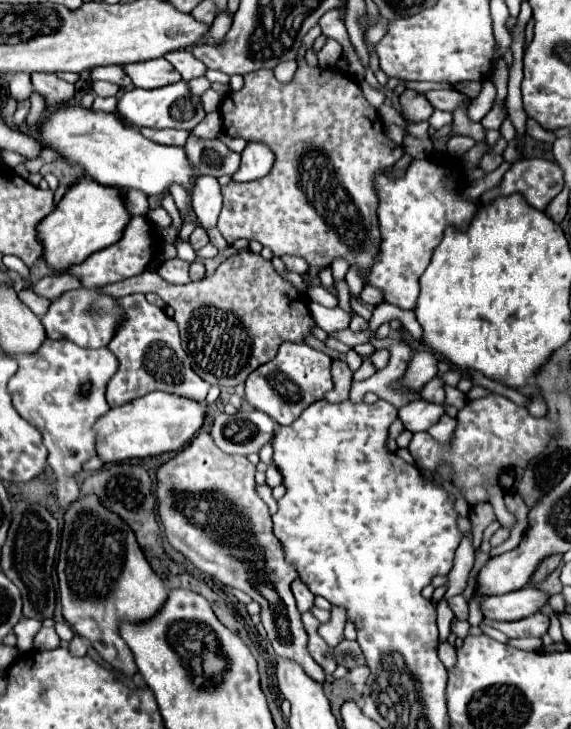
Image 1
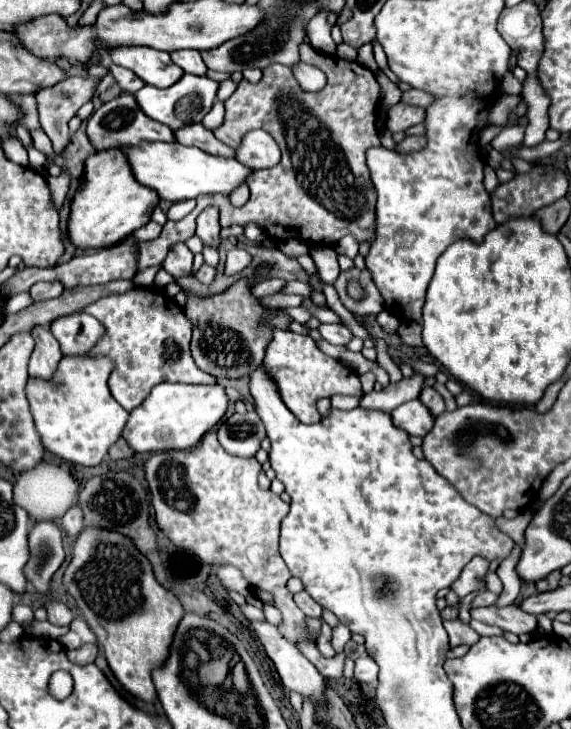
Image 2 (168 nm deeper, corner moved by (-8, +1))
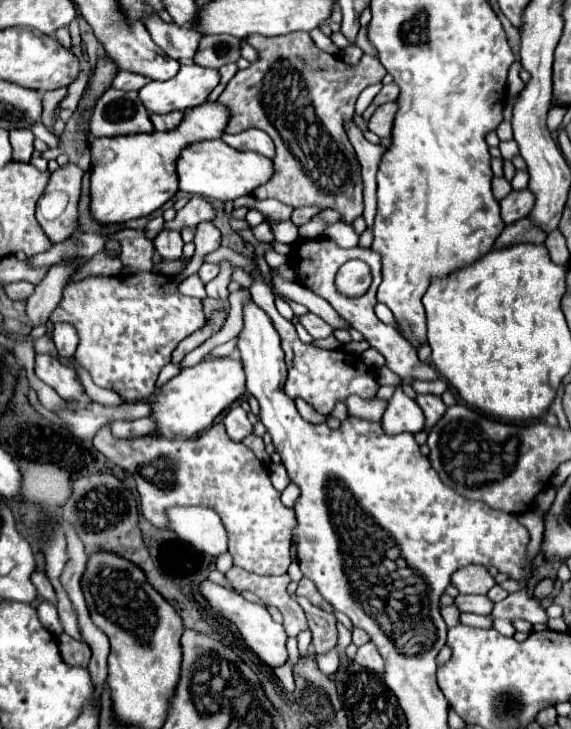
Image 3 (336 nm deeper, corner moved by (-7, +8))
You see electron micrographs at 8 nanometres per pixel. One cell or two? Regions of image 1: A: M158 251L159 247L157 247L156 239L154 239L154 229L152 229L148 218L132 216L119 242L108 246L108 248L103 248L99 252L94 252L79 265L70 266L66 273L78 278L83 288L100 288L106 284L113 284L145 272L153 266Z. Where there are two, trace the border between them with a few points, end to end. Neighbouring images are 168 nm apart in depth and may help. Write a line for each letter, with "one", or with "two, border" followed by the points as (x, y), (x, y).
A: one

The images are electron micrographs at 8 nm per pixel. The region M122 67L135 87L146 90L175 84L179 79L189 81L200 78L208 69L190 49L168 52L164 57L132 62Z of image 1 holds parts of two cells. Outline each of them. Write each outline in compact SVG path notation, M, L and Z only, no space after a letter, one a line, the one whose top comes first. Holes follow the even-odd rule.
M190 49L168 52L168 54L165 54L164 58L179 72L180 79L185 81L204 76L205 71L208 69L193 56Z
M164 57L125 64L123 70L135 87L154 90L179 82L177 70Z

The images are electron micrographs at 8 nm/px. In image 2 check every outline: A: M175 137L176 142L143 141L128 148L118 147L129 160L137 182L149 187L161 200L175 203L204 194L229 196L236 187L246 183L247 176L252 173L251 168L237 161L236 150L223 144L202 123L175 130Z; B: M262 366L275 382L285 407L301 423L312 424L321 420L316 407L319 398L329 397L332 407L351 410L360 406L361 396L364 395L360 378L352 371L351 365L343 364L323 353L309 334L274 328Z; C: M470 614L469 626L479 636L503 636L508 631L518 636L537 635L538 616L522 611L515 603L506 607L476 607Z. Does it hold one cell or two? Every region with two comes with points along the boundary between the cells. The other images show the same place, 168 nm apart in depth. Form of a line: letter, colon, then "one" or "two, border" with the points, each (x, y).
A: two, border (175, 142), (195, 146), (216, 156), (235, 158)
B: two, border (360, 396), (335, 394), (329, 397)
C: two, border (472, 620), (475, 619), (498, 626), (504, 631)

